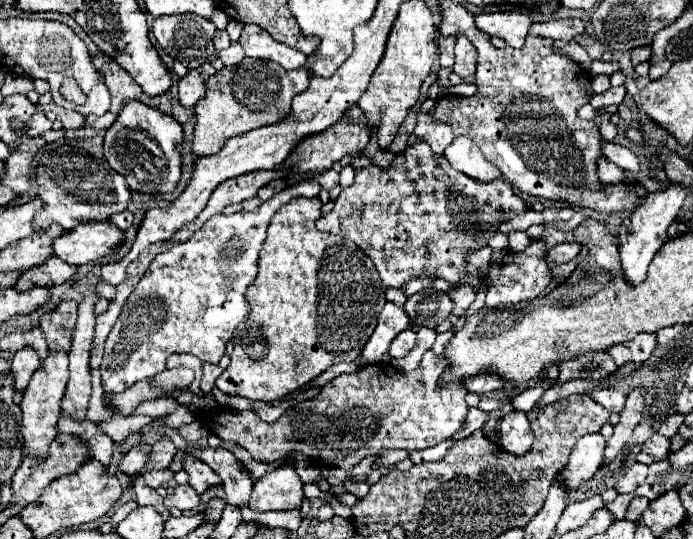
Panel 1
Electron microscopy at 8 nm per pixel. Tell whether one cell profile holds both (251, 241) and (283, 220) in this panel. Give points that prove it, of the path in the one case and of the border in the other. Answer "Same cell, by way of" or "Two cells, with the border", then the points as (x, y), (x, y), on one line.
Two cells, with the border (258, 268), (259, 254), (266, 240), (267, 230), (272, 217), (280, 207), (288, 204), (289, 200), (298, 197)

